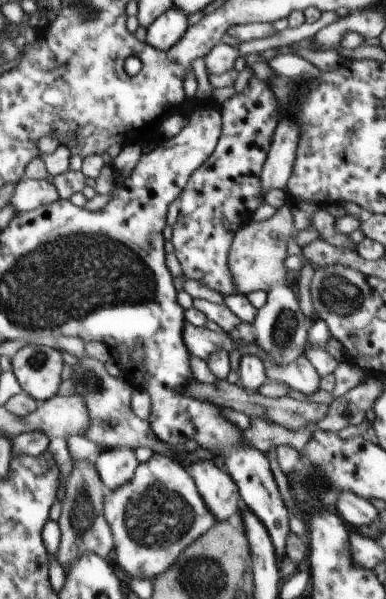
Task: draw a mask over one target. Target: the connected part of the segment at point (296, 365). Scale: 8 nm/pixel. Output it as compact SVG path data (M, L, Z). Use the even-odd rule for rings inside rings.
M305 355L286 366L267 367L265 372L269 381L284 382L290 389L304 394L314 394L320 389L321 377Z

